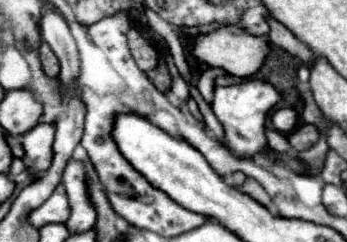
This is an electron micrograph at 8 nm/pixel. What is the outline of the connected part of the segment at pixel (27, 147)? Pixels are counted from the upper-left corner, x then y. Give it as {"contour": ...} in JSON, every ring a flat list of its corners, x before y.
{"contour":[[38,124,22,136,22,146,26,152,24,162,30,170,46,170,52,164,54,132,54,124]]}

